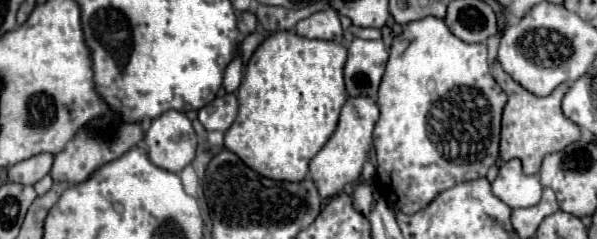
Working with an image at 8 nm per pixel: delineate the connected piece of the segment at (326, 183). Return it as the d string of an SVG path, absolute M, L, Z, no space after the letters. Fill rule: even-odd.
M355 96L345 102L335 134L329 138L329 142L319 150L319 154L309 164L311 178L315 180L319 196L323 200L333 198L345 188L345 184L353 184L361 178L361 168L373 146L373 128L377 120L379 120L379 108L373 98Z

